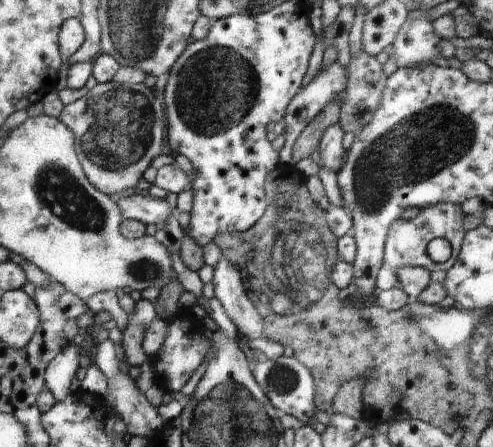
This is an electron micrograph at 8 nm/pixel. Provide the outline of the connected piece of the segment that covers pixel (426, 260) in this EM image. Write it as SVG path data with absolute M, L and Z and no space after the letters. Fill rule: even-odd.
M439 203L421 210L414 220L404 220L403 218L392 224L390 233L387 235L386 249L384 250L383 263L394 270L405 267L421 267L431 271L448 271L452 269L460 254L460 244L464 237L462 230L462 210L460 205L449 203ZM434 238L444 238L452 246L452 256L446 264L432 262L427 254L427 247Z

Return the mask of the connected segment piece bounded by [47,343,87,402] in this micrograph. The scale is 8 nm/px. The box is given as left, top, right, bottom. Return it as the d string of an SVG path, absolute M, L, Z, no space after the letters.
M71 343L51 364L47 371L47 387L49 387L56 396L57 402L65 402L71 396L72 384L78 376L80 368L86 365L86 360L82 357L80 346Z

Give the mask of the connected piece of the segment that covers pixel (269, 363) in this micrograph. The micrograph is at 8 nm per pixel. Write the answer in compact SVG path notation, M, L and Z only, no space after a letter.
M281 357L275 360L261 359L251 364L256 382L266 392L276 410L297 418L303 425L315 421L316 384L310 370L295 357Z

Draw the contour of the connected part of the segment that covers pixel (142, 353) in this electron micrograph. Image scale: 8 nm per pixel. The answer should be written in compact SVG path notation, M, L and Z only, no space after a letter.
M143 299L137 303L137 309L130 314L130 322L124 332L123 344L127 361L131 365L142 368L148 360L153 360L146 353L145 341L148 330L157 319L158 310L156 310L156 304Z

